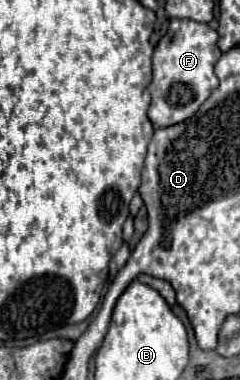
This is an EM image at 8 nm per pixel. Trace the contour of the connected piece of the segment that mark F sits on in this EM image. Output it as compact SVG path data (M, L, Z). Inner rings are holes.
M171 19L167 35L157 43L153 53L153 81L149 85L151 107L147 113L153 127L169 127L189 119L219 85L213 71L217 59L221 57L217 39L217 31L207 23L193 19Z

